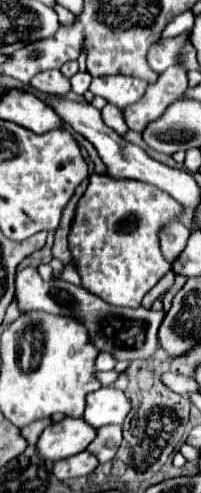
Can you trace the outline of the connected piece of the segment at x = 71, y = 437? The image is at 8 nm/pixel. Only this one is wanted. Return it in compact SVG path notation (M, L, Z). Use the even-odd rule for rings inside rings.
M63 418L47 426L37 442L37 450L47 460L61 460L83 452L91 440L95 440L97 430L83 418Z

